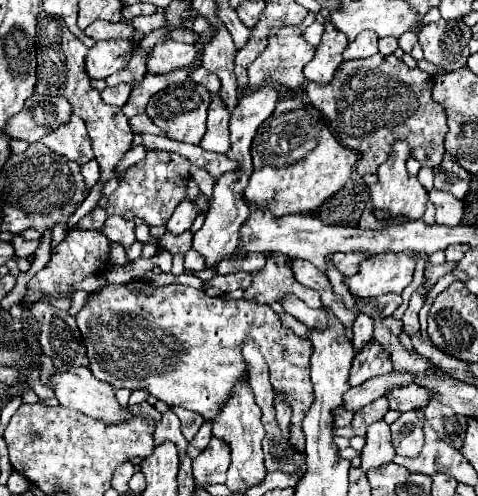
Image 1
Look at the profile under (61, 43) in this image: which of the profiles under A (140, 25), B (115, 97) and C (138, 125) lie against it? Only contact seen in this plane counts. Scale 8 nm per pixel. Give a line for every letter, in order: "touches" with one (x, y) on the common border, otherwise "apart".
A: apart
B: touches (107, 102)
C: touches (130, 126)

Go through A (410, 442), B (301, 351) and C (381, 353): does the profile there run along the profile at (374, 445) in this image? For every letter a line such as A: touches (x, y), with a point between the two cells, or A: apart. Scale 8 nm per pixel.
A: touches (391, 440)
B: apart
C: apart

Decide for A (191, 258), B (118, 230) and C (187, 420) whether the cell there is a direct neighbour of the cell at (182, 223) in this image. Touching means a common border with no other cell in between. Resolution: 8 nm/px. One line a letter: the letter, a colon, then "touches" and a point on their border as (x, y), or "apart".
A: apart
B: apart
C: apart

